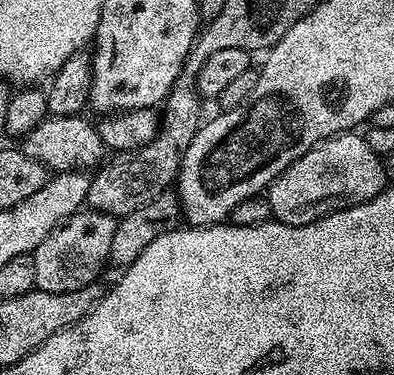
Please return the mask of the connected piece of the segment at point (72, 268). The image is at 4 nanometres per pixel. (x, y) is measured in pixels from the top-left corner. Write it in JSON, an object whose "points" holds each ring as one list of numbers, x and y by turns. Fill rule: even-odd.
{"points":[[84,208,53,228,53,232,49,232,49,236,45,236,45,240,41,240,33,252,37,275,35,289,45,292,77,292,77,288,98,283,103,265,108,265,111,257,116,221,112,214]]}

